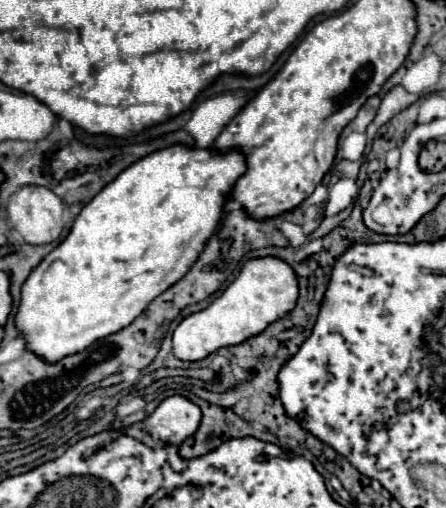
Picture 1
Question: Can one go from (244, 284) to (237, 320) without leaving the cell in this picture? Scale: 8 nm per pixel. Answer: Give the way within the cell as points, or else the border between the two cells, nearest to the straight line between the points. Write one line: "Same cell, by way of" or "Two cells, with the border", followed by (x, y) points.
Same cell, by way of (240, 302)

